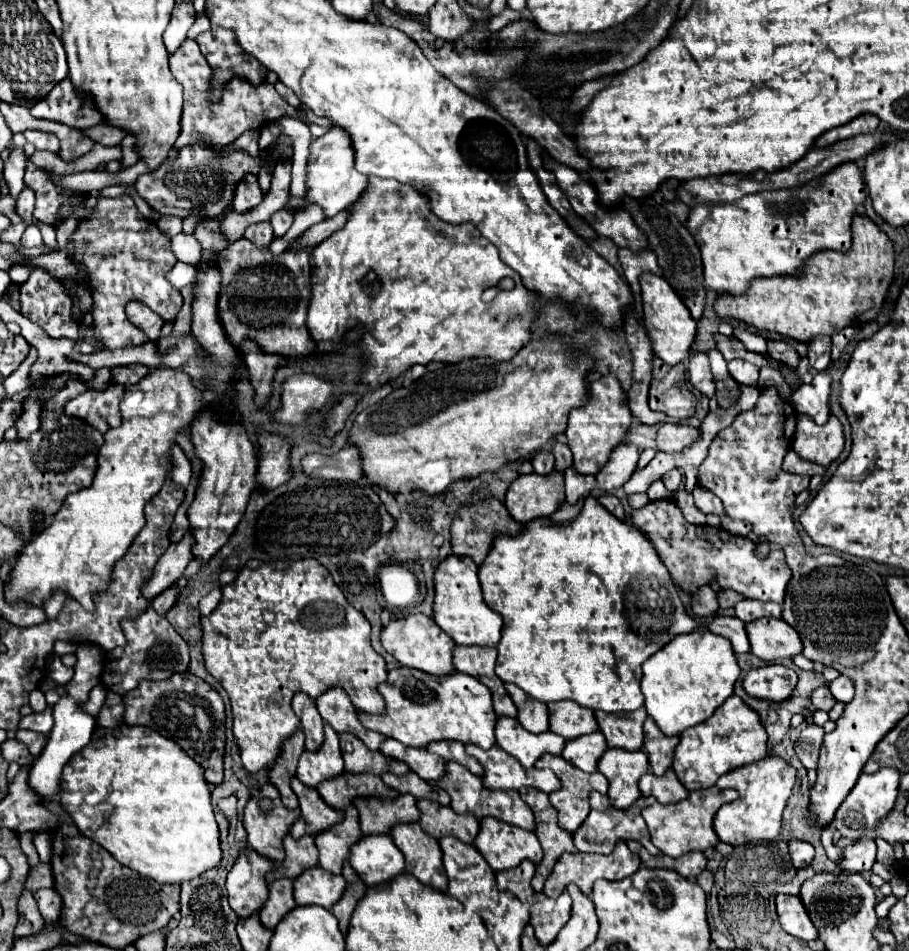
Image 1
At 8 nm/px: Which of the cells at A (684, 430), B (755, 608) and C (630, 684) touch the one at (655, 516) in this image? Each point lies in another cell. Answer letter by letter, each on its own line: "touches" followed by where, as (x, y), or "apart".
A: apart
B: touches (763, 601)
C: touches (663, 562)

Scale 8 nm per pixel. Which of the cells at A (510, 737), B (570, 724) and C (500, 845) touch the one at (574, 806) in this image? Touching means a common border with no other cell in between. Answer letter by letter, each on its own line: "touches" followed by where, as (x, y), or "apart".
A: touches (546, 754)
B: apart
C: apart

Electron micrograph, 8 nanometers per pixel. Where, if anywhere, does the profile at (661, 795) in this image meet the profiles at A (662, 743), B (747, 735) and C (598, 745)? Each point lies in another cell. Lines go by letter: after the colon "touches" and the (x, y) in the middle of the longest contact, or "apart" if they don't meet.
A: touches (659, 775)
B: touches (679, 780)
C: apart

